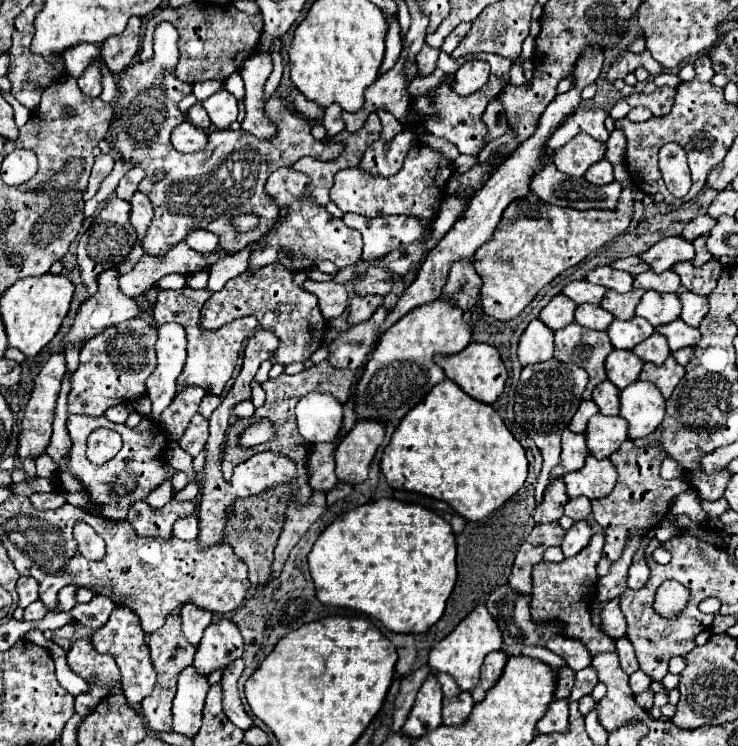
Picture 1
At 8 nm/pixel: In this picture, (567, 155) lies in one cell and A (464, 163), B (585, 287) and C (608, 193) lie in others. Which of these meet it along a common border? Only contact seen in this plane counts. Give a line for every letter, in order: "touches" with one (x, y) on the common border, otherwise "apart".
A: apart
B: apart
C: touches (562, 171)

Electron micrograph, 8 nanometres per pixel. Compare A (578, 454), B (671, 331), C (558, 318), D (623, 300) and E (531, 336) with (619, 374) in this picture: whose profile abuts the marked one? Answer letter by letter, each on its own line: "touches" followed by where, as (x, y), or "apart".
A: apart
B: apart
C: apart
D: apart
E: apart

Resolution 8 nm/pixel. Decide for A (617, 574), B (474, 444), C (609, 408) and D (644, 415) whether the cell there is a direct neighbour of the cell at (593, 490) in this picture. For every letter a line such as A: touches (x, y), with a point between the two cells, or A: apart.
A: apart
B: apart
C: apart
D: apart

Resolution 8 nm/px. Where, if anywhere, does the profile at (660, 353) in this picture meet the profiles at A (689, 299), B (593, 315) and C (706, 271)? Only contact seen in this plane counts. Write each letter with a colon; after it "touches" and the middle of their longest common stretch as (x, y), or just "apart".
A: apart
B: apart
C: apart

